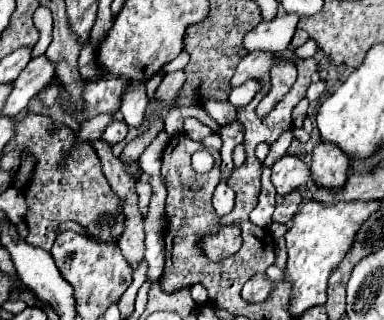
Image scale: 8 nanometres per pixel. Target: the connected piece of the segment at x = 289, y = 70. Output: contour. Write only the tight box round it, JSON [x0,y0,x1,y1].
[257,60,297,116]

